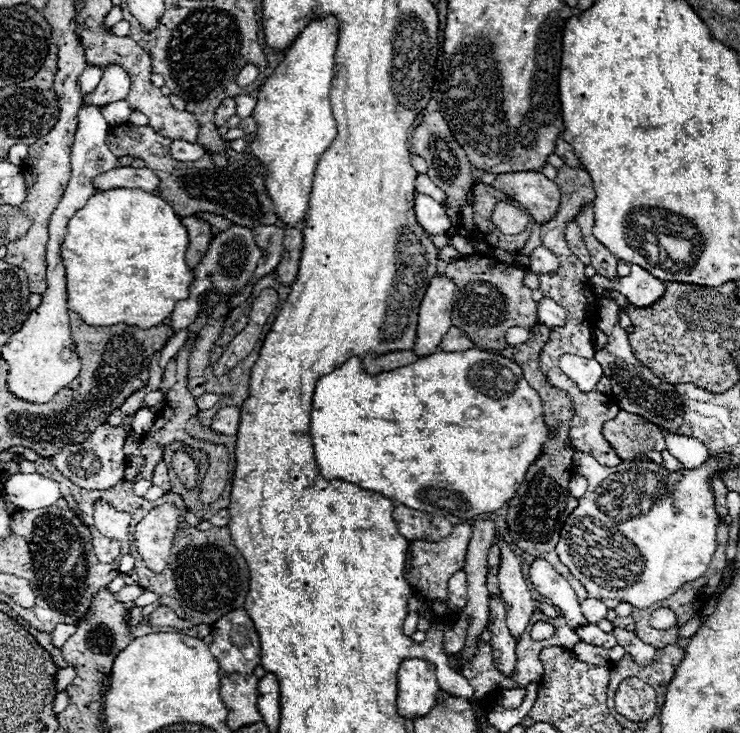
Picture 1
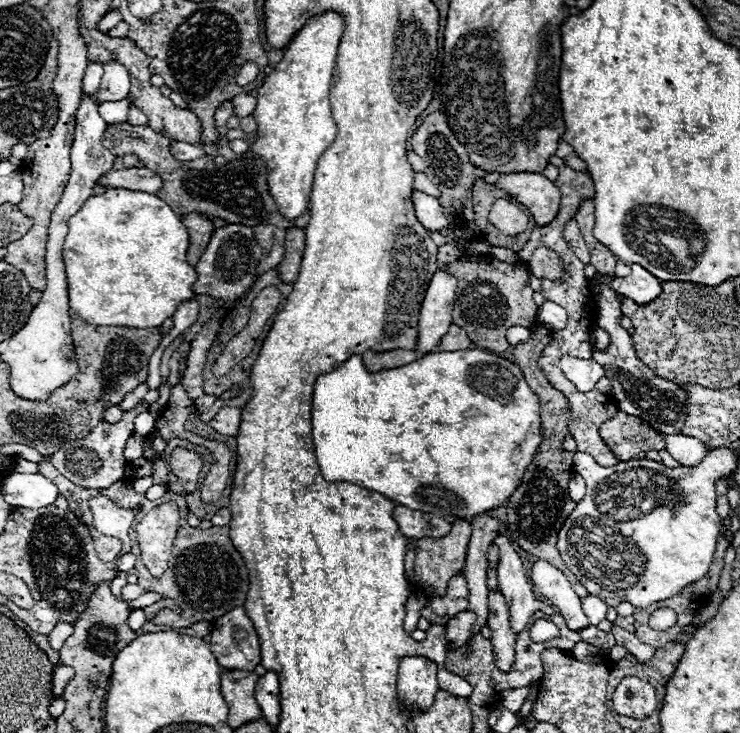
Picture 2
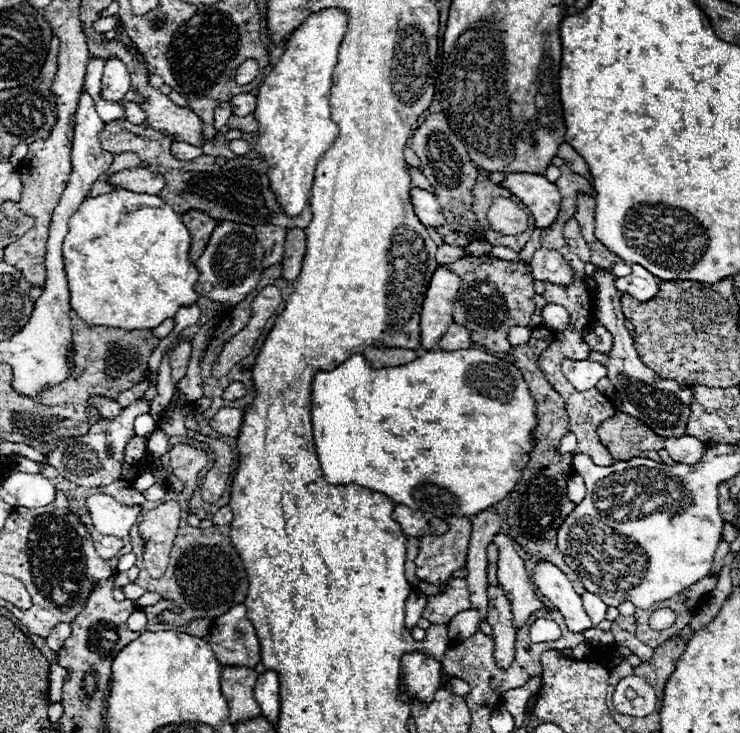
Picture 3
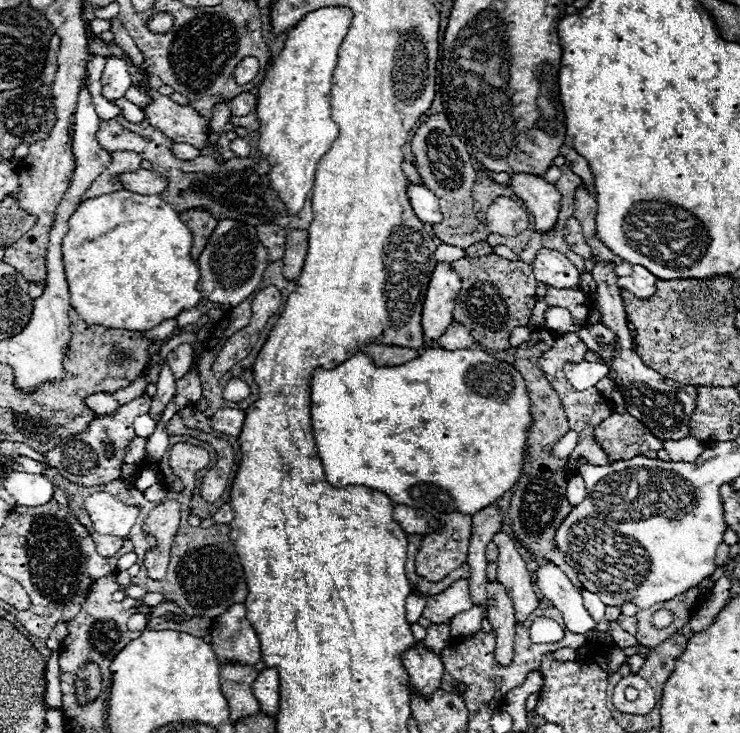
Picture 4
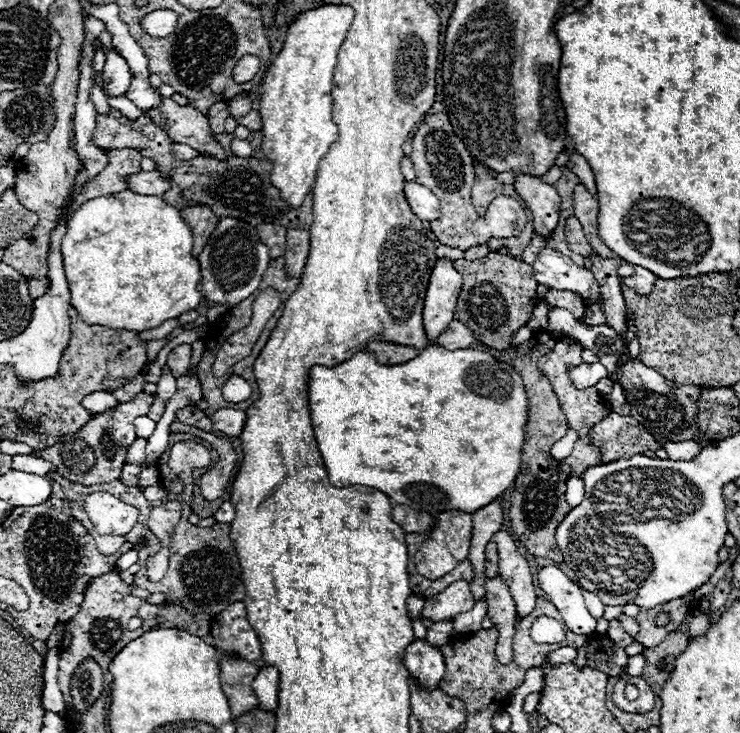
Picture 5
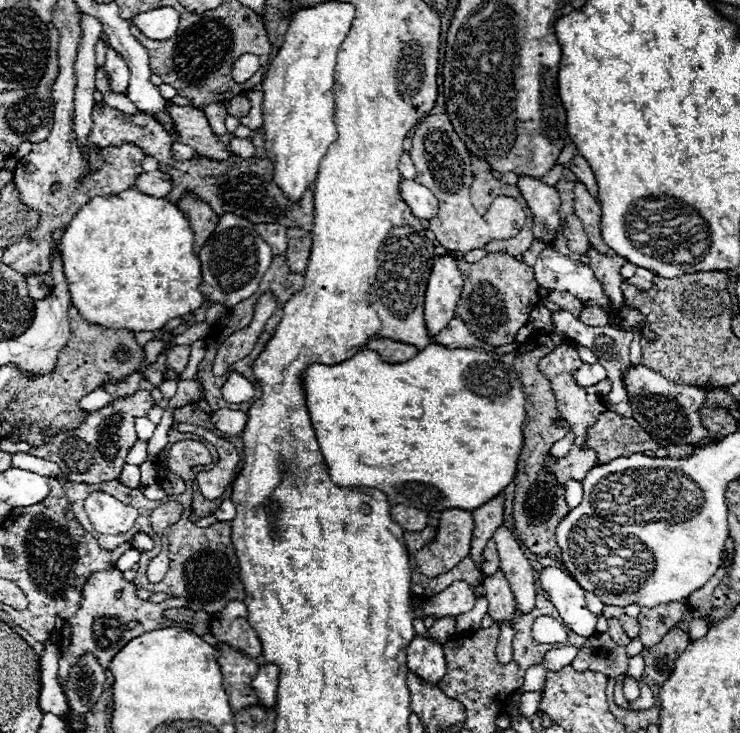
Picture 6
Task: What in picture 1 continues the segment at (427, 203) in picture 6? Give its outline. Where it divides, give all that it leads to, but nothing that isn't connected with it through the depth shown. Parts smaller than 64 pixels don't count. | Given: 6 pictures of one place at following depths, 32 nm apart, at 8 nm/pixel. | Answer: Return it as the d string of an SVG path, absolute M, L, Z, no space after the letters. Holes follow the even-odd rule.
M414 194L414 212L416 220L422 224L422 228L426 228L426 232L430 232L430 236L444 234L446 228L450 228L450 218L446 216L442 204L426 194Z

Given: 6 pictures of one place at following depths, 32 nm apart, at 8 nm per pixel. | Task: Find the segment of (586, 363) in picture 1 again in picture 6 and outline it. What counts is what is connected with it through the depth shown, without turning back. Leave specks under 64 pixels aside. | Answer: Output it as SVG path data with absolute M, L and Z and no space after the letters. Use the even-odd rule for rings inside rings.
M582 364L574 376L576 376L578 384L594 386L600 380L606 380L606 370L600 364Z

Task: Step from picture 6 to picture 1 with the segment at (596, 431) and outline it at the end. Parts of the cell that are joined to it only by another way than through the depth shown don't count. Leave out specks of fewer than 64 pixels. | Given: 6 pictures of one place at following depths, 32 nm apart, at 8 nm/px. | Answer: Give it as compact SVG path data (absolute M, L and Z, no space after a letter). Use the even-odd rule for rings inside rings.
M620 410L614 420L604 422L602 436L614 448L620 460L634 460L638 454L646 454L652 450L666 450L662 430L624 410Z

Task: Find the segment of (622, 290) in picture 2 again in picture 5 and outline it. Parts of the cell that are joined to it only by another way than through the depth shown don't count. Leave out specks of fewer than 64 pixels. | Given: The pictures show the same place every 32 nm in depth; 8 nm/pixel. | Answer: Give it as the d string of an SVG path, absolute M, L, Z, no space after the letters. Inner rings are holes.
M636 266L634 276L622 278L622 284L634 288L638 294L648 294L654 288L654 280L656 280L656 276L650 270L646 270L642 266Z

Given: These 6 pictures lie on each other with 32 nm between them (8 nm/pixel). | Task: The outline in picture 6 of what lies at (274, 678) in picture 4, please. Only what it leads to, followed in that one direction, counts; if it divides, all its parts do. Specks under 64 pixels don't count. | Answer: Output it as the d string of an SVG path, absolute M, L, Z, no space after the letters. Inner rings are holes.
M274 664L260 666L258 674L252 680L252 688L258 692L260 704L276 706L276 686L278 686L278 668Z

